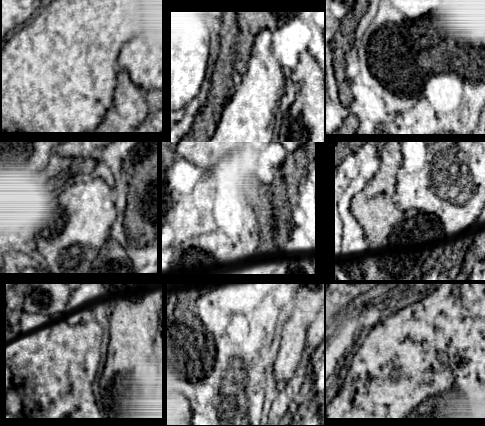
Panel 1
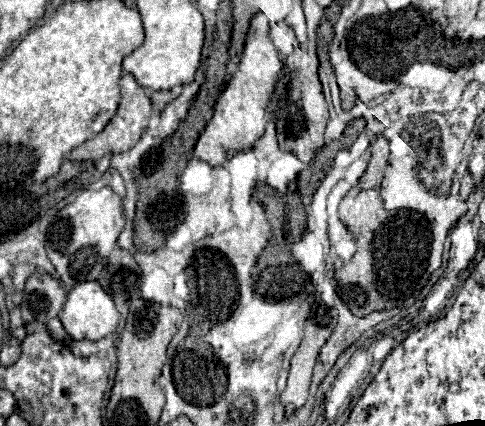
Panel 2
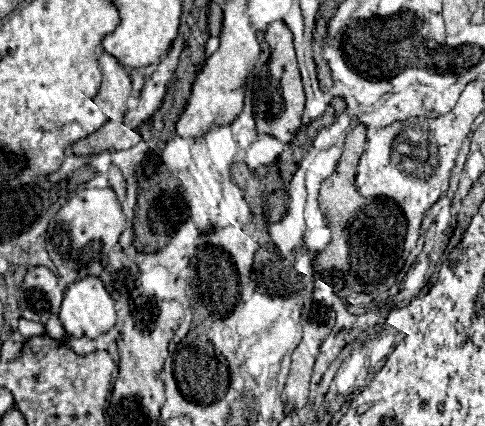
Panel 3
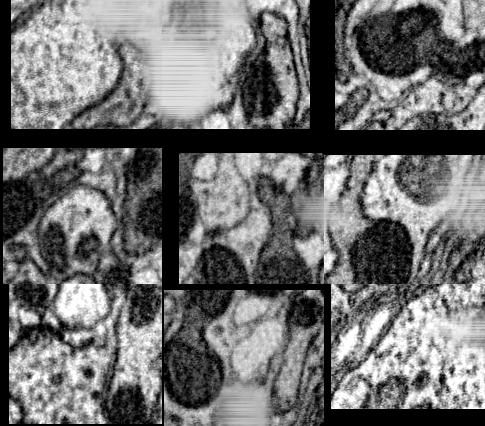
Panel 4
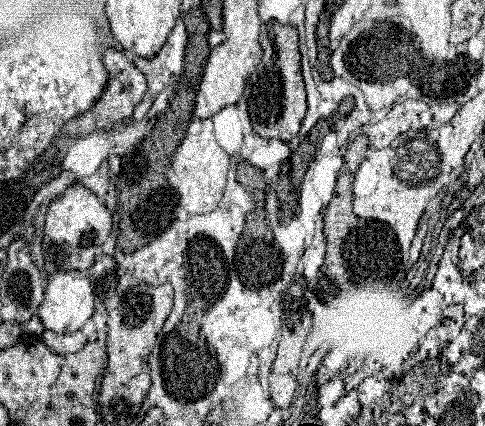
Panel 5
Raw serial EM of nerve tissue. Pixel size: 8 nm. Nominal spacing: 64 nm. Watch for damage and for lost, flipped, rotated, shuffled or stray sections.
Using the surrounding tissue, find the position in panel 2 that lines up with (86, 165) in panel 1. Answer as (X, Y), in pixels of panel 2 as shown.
(96, 173)

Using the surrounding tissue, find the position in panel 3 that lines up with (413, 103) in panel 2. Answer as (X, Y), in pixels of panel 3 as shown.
(411, 106)

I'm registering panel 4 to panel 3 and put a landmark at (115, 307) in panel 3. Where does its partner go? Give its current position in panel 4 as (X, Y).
(112, 297)

